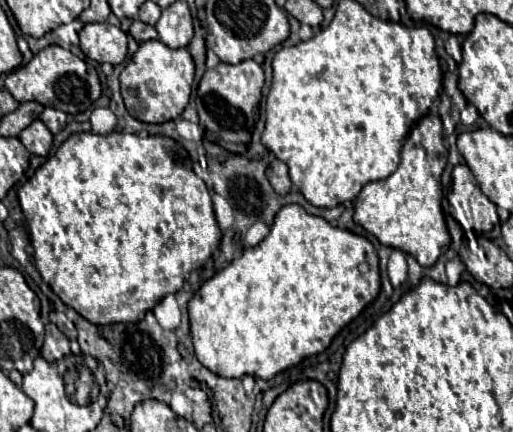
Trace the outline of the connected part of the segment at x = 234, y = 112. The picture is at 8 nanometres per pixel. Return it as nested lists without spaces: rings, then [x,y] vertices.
[[[252,59],[242,61],[238,65],[218,63],[214,69],[208,69],[204,73],[198,87],[198,95],[196,95],[196,109],[198,109],[200,125],[212,133],[216,143],[248,143],[250,141],[262,85],[264,85],[264,71]]]

